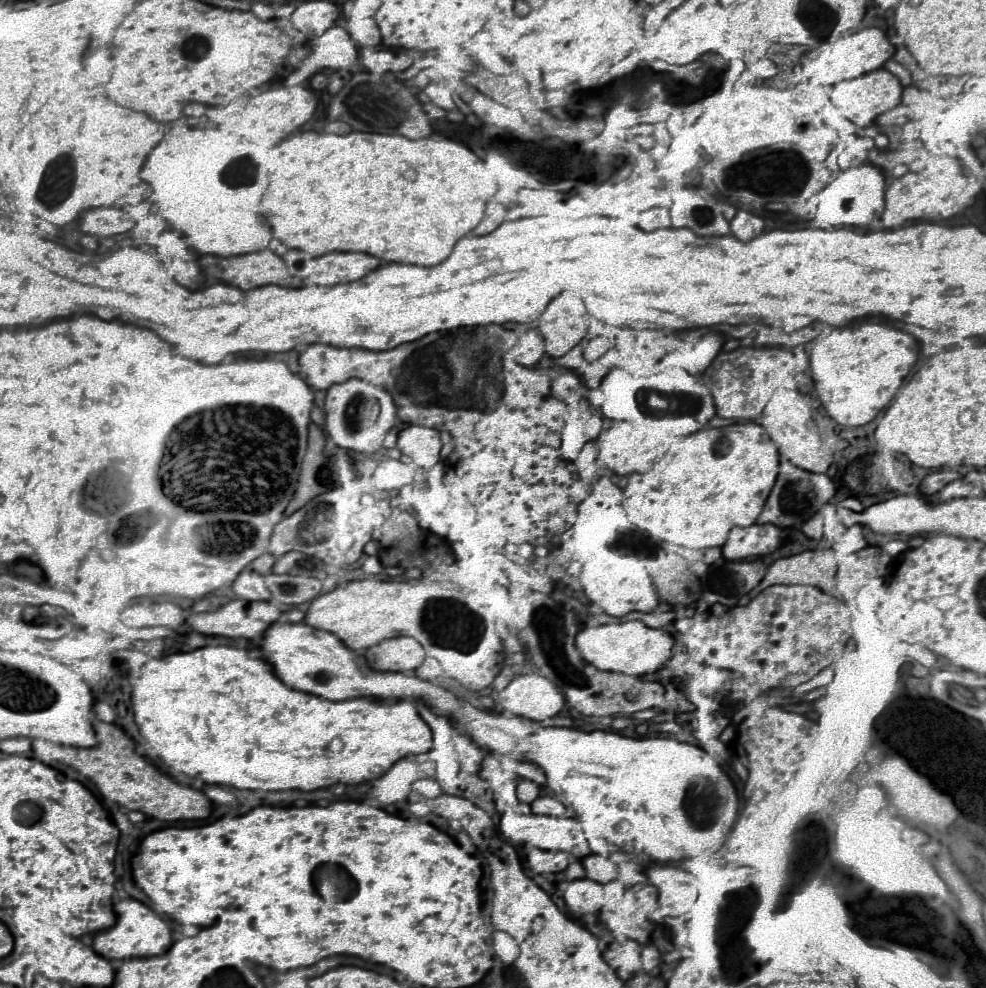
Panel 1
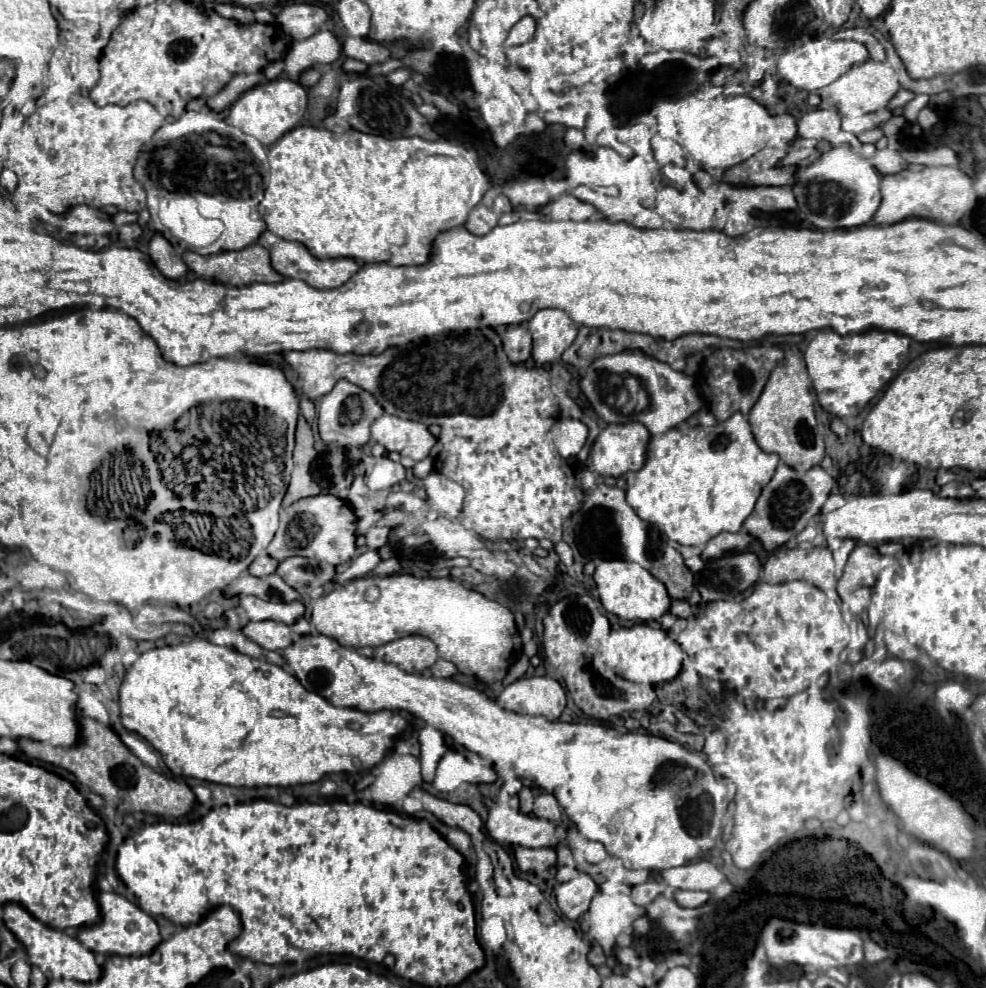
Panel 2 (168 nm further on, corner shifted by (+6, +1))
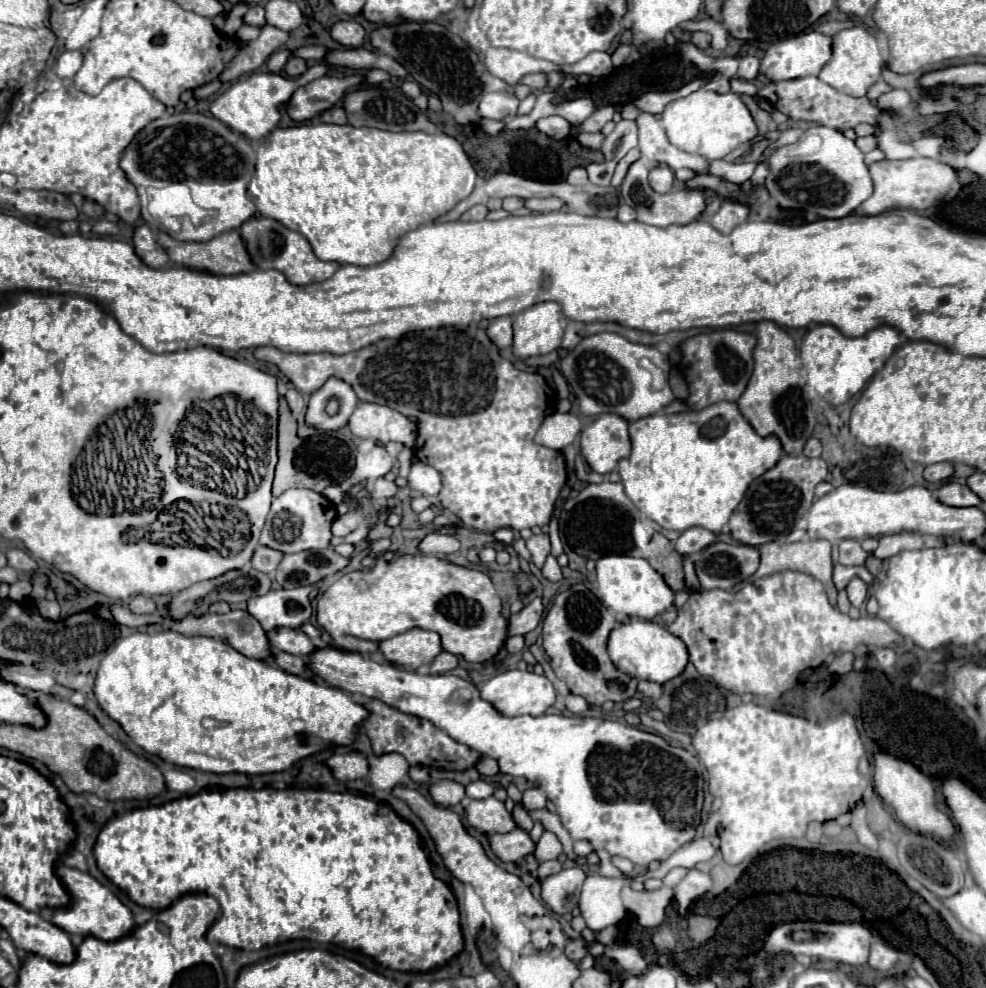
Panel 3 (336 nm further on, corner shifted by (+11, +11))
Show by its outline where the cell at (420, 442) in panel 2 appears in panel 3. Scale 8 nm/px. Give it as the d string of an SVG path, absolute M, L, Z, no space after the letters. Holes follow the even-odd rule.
M366 401L358 403L348 425L356 437L376 439L380 443L396 441L410 449L416 445L418 437L418 427L408 417L390 407Z

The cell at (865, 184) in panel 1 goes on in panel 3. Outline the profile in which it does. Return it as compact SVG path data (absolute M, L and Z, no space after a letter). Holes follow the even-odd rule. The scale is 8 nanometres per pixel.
M830 127L806 129L800 139L804 141L780 147L768 157L770 173L766 189L772 199L784 209L810 211L822 219L840 219L854 213L872 195L872 179L864 163L864 153L852 139Z

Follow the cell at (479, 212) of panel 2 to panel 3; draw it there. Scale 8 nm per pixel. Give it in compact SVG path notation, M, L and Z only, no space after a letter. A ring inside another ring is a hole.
M474 205L470 207L466 213L462 213L462 221L482 221L488 215L488 207L486 205Z

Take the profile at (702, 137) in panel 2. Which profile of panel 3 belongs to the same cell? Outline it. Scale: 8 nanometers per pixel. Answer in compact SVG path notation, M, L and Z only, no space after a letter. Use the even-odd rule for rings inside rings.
M698 89L690 93L688 97L676 99L668 103L668 107L662 111L662 125L666 129L666 135L672 145L676 145L682 151L696 153L706 157L708 161L724 159L734 147L748 143L758 135L758 127L748 111L748 107L742 103L740 95L736 93L714 93L706 89Z

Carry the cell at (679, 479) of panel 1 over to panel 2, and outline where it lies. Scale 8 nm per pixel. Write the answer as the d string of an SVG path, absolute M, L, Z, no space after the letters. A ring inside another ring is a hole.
M733 413L727 421L721 421L721 423L713 425L713 427L687 425L687 423L683 423L683 425L677 425L677 427L673 427L673 429L661 433L661 435L653 435L653 437L649 439L645 465L643 465L639 471L635 471L635 473L627 473L627 491L625 491L625 493L627 493L627 503L635 509L635 513L637 513L643 521L647 521L647 523L651 523L651 525L657 525L671 541L677 541L679 545L697 545L697 547L703 547L711 537L715 537L715 535L721 533L721 531L737 533L737 531L743 529L743 521L753 513L755 503L757 503L757 499L759 499L759 495L761 495L761 489L771 481L771 477L773 477L773 473L775 473L779 461L781 461L779 455L775 455L775 453L765 453L765 451L759 449L759 445L755 443L755 437L753 437L753 433L751 433L751 425L747 423L747 417L745 417L743 413Z

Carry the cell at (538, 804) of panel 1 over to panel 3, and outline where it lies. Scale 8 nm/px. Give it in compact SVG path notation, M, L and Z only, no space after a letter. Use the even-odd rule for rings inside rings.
M526 789L522 793L522 803L528 811L534 811L534 809L544 809L546 807L546 793L542 789Z

